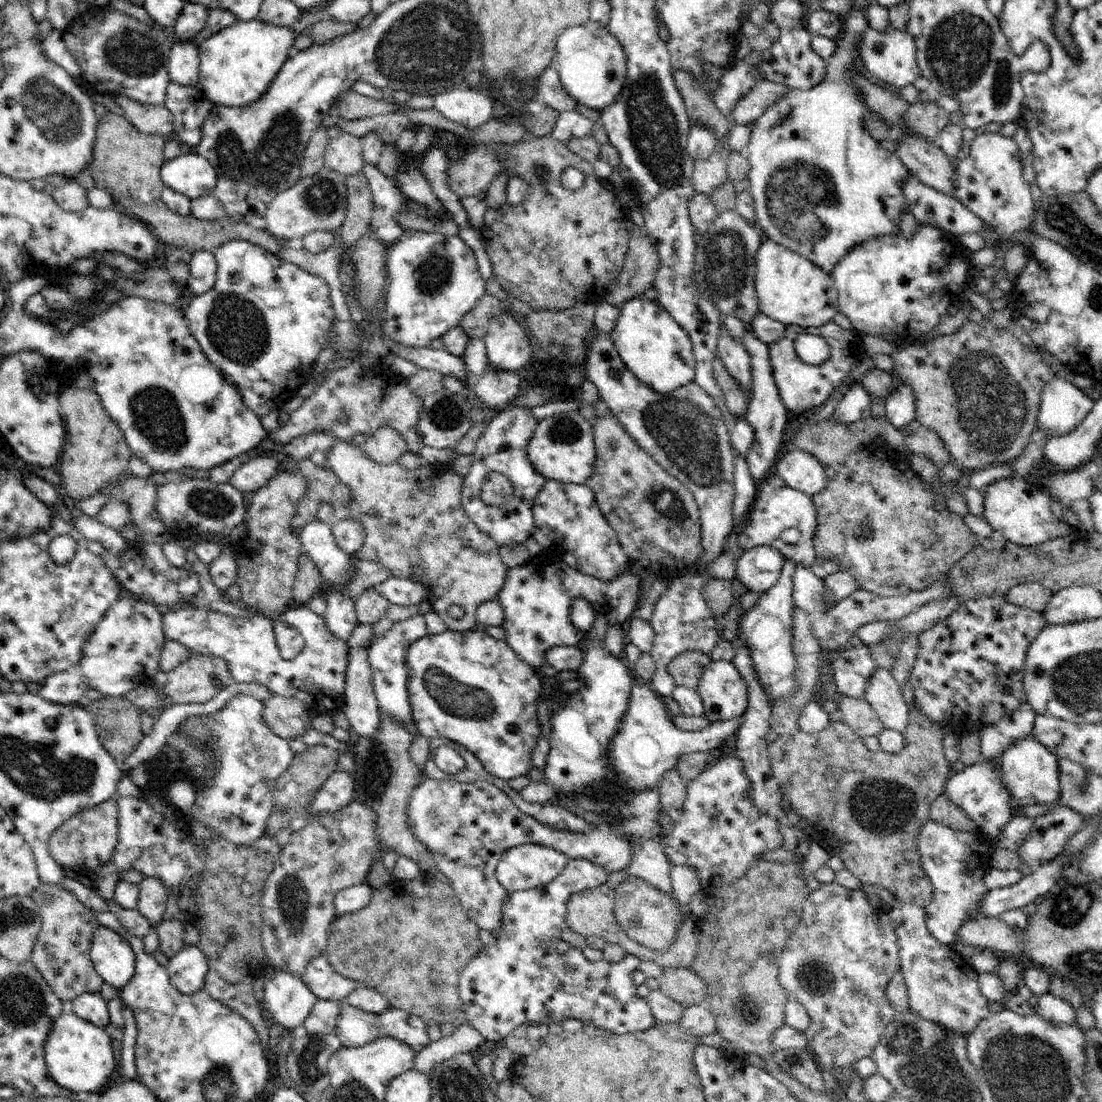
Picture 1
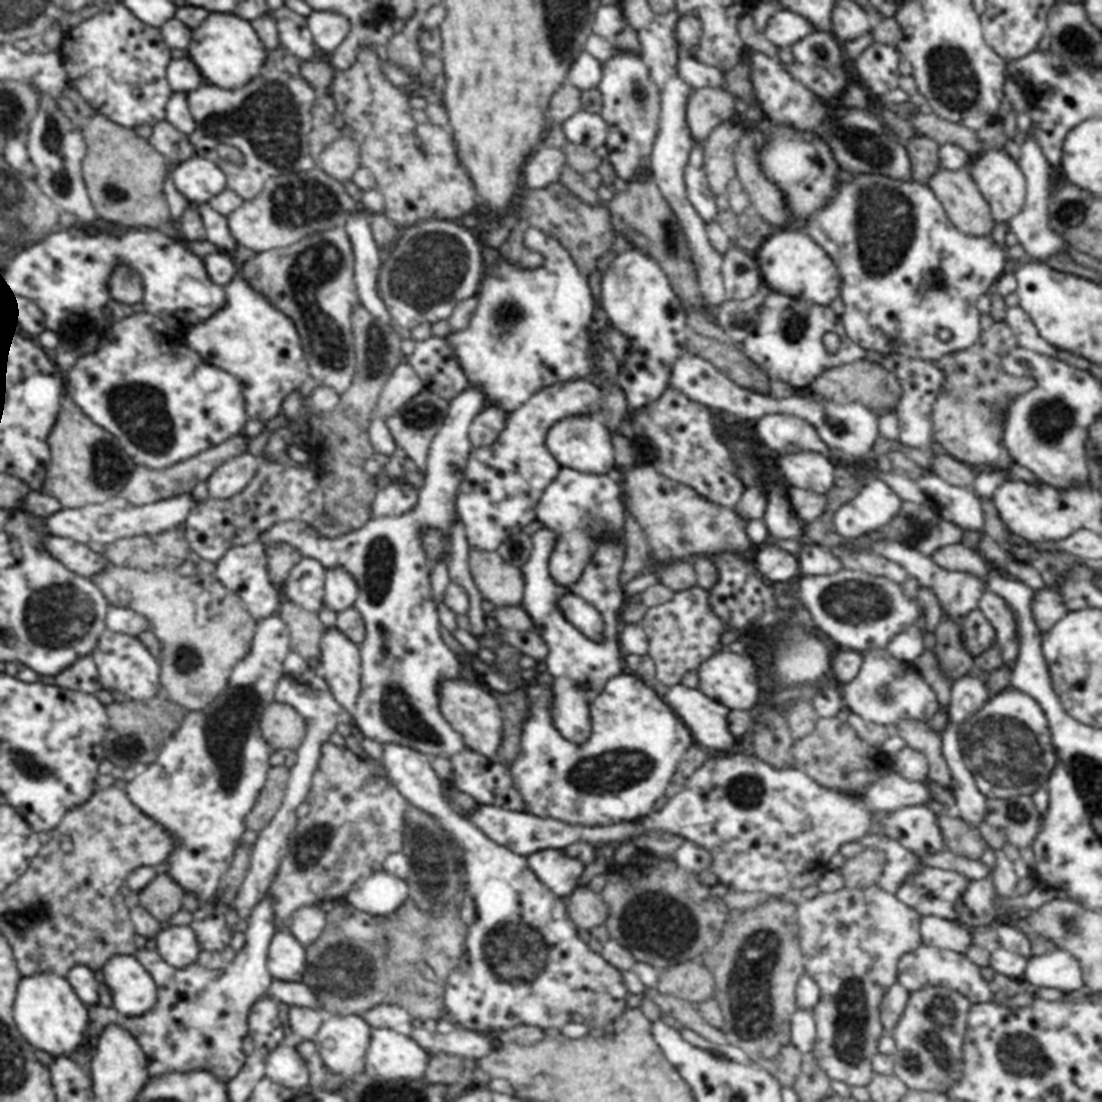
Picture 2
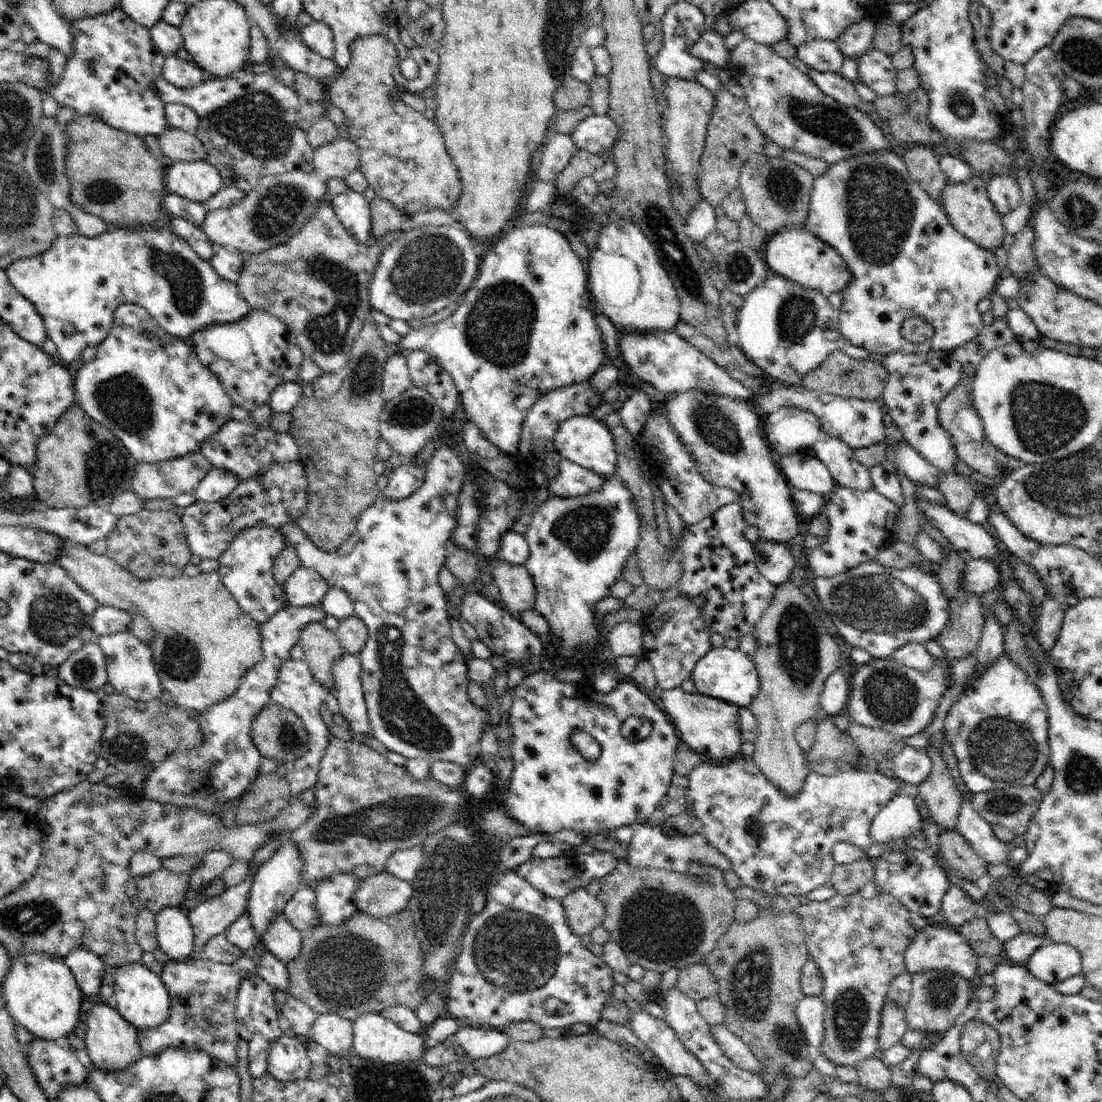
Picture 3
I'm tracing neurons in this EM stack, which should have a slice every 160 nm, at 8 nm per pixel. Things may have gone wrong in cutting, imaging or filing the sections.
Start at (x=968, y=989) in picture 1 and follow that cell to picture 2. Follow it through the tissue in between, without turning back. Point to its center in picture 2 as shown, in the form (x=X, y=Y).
(x=929, y=966)

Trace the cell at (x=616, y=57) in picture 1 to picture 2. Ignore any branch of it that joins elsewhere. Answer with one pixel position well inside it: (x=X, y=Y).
(x=586, y=73)

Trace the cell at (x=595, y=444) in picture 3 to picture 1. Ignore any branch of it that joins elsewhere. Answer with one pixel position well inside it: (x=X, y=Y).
(x=563, y=448)

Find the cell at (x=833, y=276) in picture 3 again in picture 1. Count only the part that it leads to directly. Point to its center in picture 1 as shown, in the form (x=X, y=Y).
(x=789, y=289)

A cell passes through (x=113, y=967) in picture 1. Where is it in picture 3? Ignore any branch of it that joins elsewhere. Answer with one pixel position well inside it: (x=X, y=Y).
(x=140, y=996)

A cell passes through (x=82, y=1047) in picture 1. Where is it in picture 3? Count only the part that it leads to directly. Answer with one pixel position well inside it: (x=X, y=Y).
(x=41, y=993)

